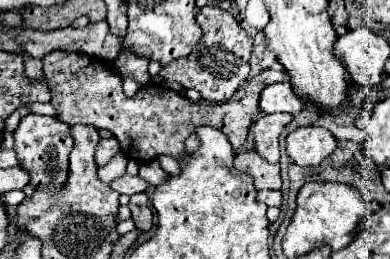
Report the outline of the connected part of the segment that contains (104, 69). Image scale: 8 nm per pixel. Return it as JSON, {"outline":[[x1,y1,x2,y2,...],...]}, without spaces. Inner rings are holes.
{"outline":[[54,50,42,58,42,70,52,88,52,106,58,110,58,118,70,126,92,124,96,128,106,128,120,142,120,150,128,158,158,158,162,154,176,160,186,158,184,140,196,126,214,126,224,132,230,140,234,152,246,142,248,128,252,124,252,114,258,110,260,92,274,82,284,82,286,74,282,70,262,70,258,76,248,80,240,94,232,100,220,102,192,102,186,96,166,90,164,86,146,84,134,96,126,96,122,90,120,74,102,58,92,58,80,52]]}

